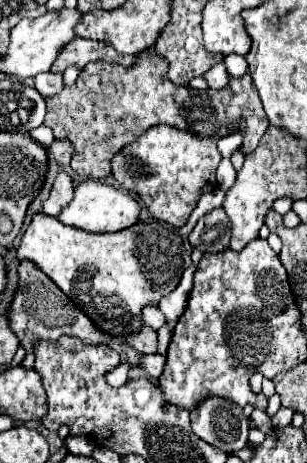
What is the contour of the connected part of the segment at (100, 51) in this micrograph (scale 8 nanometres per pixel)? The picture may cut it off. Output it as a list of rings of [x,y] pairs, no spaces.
[[[75,37],[69,45],[65,45],[65,51],[59,53],[51,71],[63,73],[69,65],[83,69],[91,61],[105,61],[105,63],[117,63],[117,65],[123,65],[123,67],[131,67],[137,61],[137,55],[123,55],[123,53],[113,51],[113,47],[109,47],[101,41]]]

